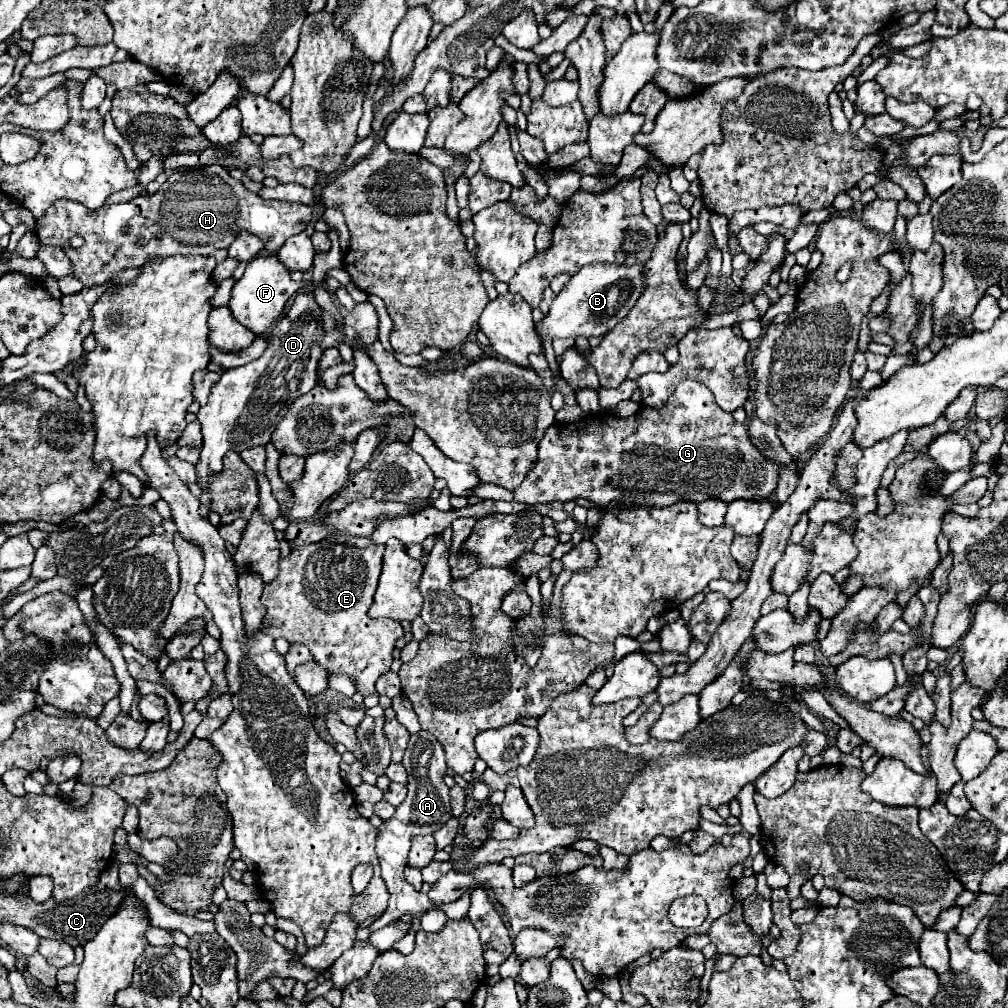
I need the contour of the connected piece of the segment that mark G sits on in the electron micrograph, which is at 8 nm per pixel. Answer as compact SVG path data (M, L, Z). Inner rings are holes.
M688 380L676 388L672 400L668 400L660 410L642 406L630 418L620 418L612 412L596 412L580 422L552 424L540 440L534 468L514 490L514 500L534 506L588 498L598 508L608 508L610 504L622 504L626 508L666 508L676 502L698 504L710 498L718 498L726 504L738 498L764 500L774 494L782 468L786 466L768 460L756 444L752 444L744 424L738 424L732 414L724 412L704 384Z

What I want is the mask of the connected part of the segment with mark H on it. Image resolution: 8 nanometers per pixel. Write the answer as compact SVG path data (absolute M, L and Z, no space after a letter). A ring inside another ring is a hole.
M212 164L212 166L202 166L202 168L196 168L196 170L176 170L176 172L172 172L172 174L168 176L168 180L160 186L160 190L158 190L156 194L136 196L132 202L124 202L124 204L102 206L102 208L96 210L96 212L84 208L80 202L72 202L72 200L56 200L56 204L52 204L52 208L48 208L48 212L46 212L42 218L36 220L34 232L42 245L50 244L61 245L64 247L65 253L68 255L68 258L70 258L70 262L72 262L72 272L76 274L76 278L78 278L84 286L98 286L98 284L110 282L120 270L126 270L126 268L140 268L146 260L162 260L162 258L166 258L166 256L178 256L178 254L182 254L182 256L194 256L194 254L198 254L198 256L214 256L214 252L216 252L218 248L228 248L228 246L238 238L238 234L240 234L242 230L246 230L248 234L256 234L256 236L264 242L264 248L266 248L266 250L278 252L280 246L282 246L290 236L300 234L300 232L306 228L306 224L308 224L310 220L312 220L312 210L310 210L310 206L298 204L298 202L264 200L264 198L260 198L258 194L250 192L240 180L234 180L234 178L226 172L226 168L222 168L222 166L218 166L218 164ZM74 236L84 238L84 246L80 246L80 248L70 248L69 241L70 238L74 238Z

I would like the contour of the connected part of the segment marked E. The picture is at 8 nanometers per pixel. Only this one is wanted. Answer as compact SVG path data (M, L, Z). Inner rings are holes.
M328 536L314 544L304 544L292 550L290 558L280 560L278 576L264 586L262 604L266 616L262 620L262 632L272 638L286 638L290 644L304 644L314 660L330 674L344 674L356 684L356 692L362 696L376 694L376 680L390 670L392 650L398 638L404 636L400 622L392 618L370 618L368 610L374 602L378 576L382 570L384 546L374 544L366 536Z

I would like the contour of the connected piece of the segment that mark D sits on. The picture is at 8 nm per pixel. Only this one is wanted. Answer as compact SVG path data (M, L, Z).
M310 292L296 294L294 304L286 316L276 322L266 340L268 348L258 360L226 370L220 376L220 380L212 386L206 406L202 406L196 414L204 436L200 460L196 464L200 484L208 482L210 472L222 470L222 458L228 450L242 452L250 446L268 444L272 432L288 414L292 402L308 394L318 384L316 366L324 354L320 346L324 340L324 324L322 308Z

